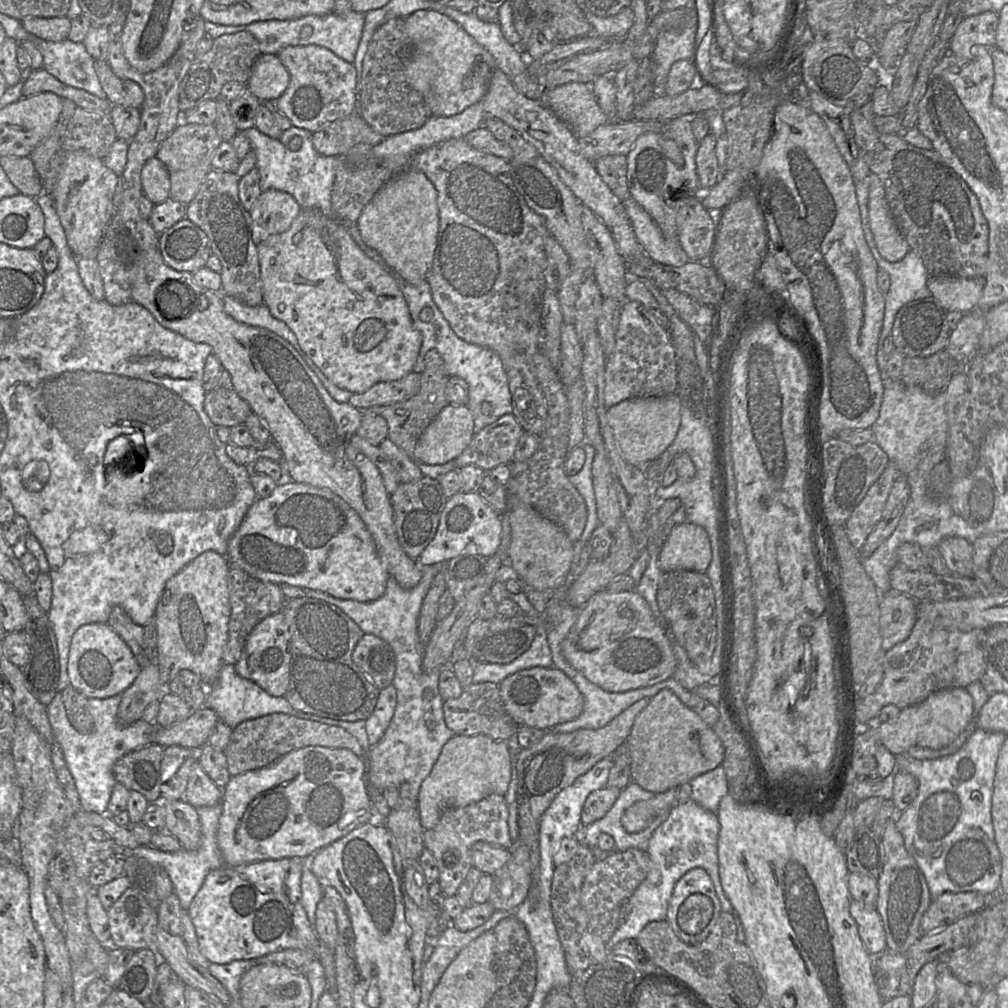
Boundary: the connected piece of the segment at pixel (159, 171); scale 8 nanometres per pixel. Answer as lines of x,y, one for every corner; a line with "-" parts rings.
150,158
141,171
143,194
154,204
163,203
170,197
170,175
162,161

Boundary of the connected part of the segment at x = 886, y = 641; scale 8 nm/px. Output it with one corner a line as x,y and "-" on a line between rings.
891,591
881,595
880,631
883,652
906,640
916,622
917,601

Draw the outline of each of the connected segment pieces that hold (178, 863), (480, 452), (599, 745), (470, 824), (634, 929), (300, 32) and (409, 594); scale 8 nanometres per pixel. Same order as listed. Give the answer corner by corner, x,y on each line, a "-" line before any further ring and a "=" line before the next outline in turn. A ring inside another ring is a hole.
222,803
213,806
195,808
201,824
202,839
196,850
180,850
172,853
157,850
151,846
138,846
127,851
128,857
144,858
154,867
162,867
173,883
174,893
178,896
181,907
188,910
194,897
201,889
206,876
215,869
224,866
222,854
217,843
219,818
222,813
=
513,413
500,417
494,423
474,434
469,445
454,459
456,469
474,465
489,472
498,465
510,464
513,461
518,441
524,432
=
643,698
635,702
603,728
579,729
570,733
557,733
549,729
537,744
520,749
516,761
518,814
521,806
525,805
539,828
541,816
556,795
589,771
597,762
610,757
626,741
635,719
648,705
650,699
=
493,794
476,803
460,808
445,809
438,824
423,833
424,847
431,852
438,868
438,883
443,897
456,894
461,882
473,867
471,847
479,841
510,850
513,842
508,829
509,811
505,796
=
692,799
676,803
670,809
666,820
654,831
649,840
647,852
650,858
650,870
628,900
628,915
607,943
609,952
615,944
624,939
636,939
648,923
666,920
667,908
675,884
685,873
694,868
702,868
710,876
720,901
721,911
733,913
733,906
726,897
720,882
719,831
717,814
702,808
=
350,11
345,14
336,15
308,15
293,20
264,20
253,22
248,25
221,25
205,21
205,30
213,39
224,34
234,34
240,31
250,32
259,42
262,54
278,54
287,46
318,45
325,47
335,53
338,57
352,63
361,40
365,22
365,13
-
274,37
273,43
268,40
=
446,564
423,567
421,579
412,589
402,588
393,577
389,577
384,595
371,602
342,600
317,590
280,585
286,599
310,597
335,605
359,626
363,634
372,634
382,639
394,652
396,670
392,684
397,693
397,705
384,735
365,755
368,795
369,788
383,795
386,788
399,789
402,783
407,783
410,785
410,799
418,800
423,781
431,772
444,745
455,735
447,727
444,719
444,700
439,691
441,669
434,669
431,672
423,670
425,646
420,643
418,635
422,603
435,576
445,567
-
430,718
436,724
433,729
427,726
427,720

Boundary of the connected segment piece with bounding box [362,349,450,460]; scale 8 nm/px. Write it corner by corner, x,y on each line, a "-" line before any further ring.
431,349
424,356
424,369
420,373
419,389
416,394
404,401
362,409
362,412
363,414
373,413
382,416
388,424
387,438
410,458
416,460
414,450
420,436
439,412
449,405
445,395
449,377
441,355
436,349

